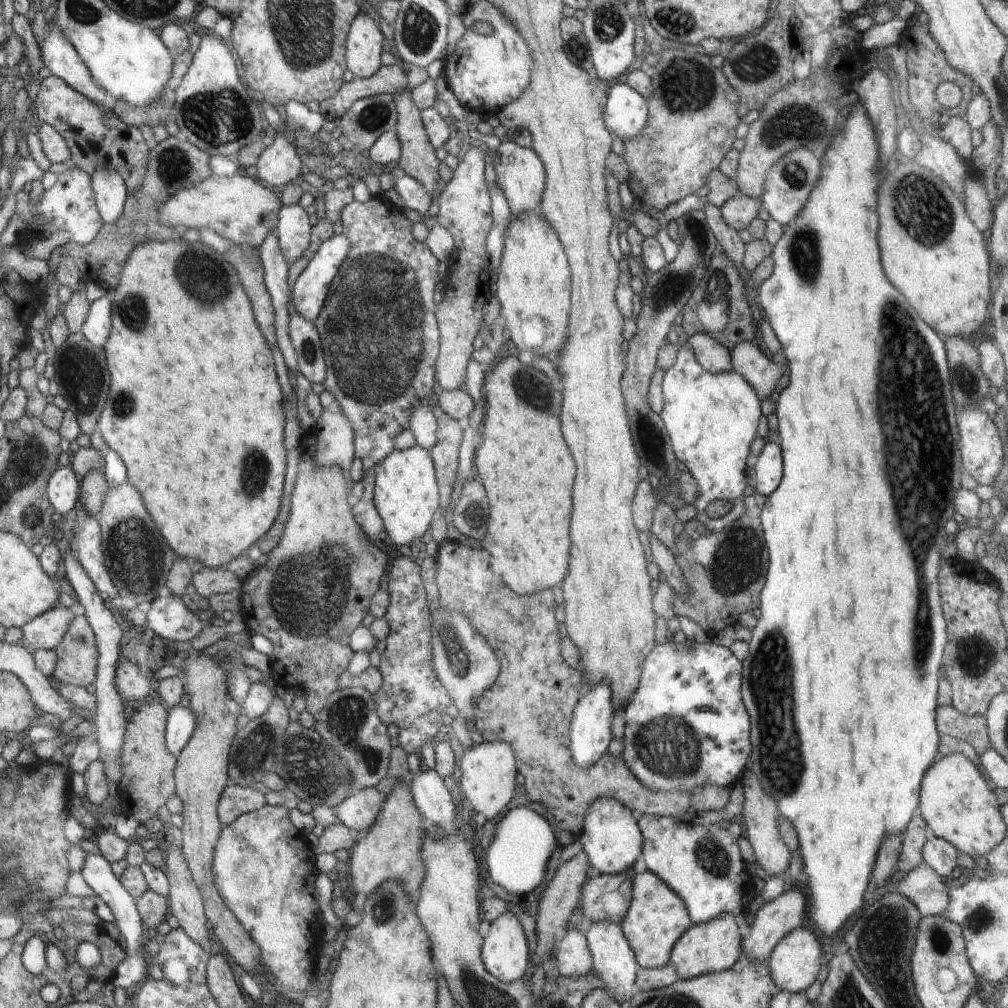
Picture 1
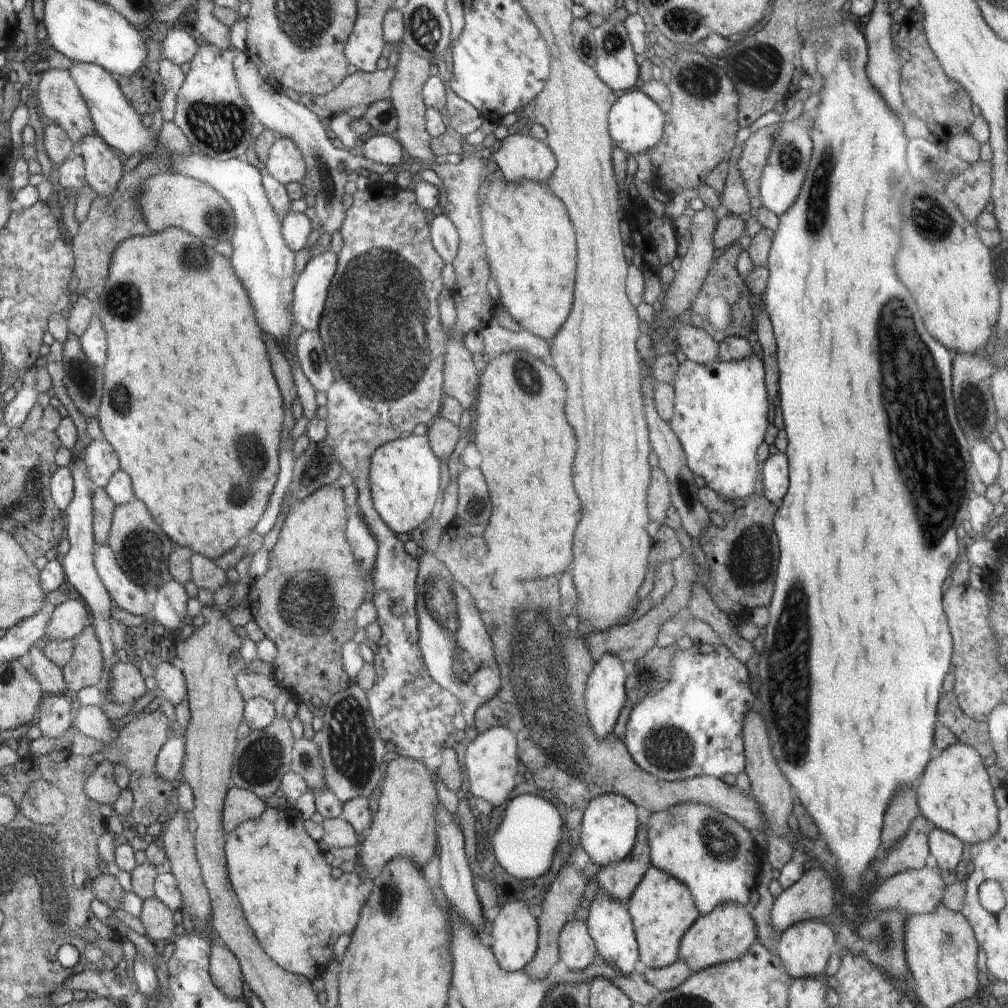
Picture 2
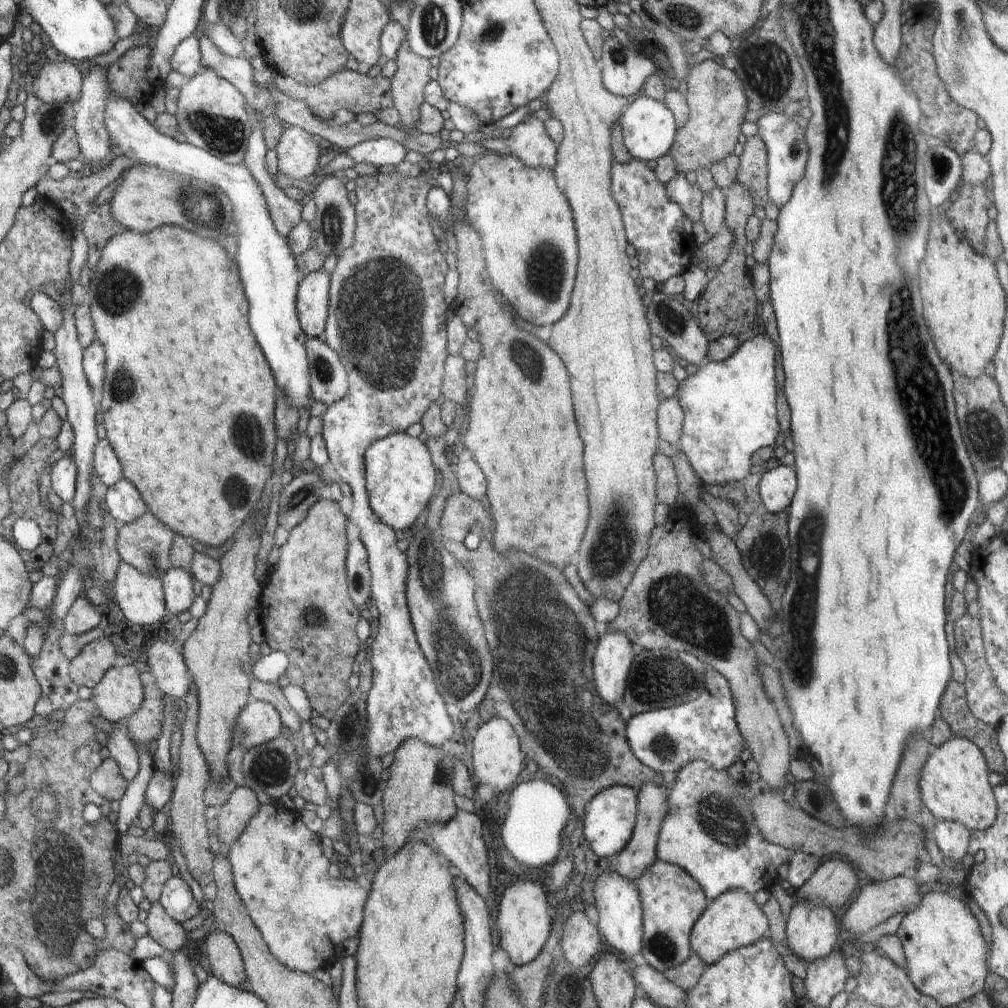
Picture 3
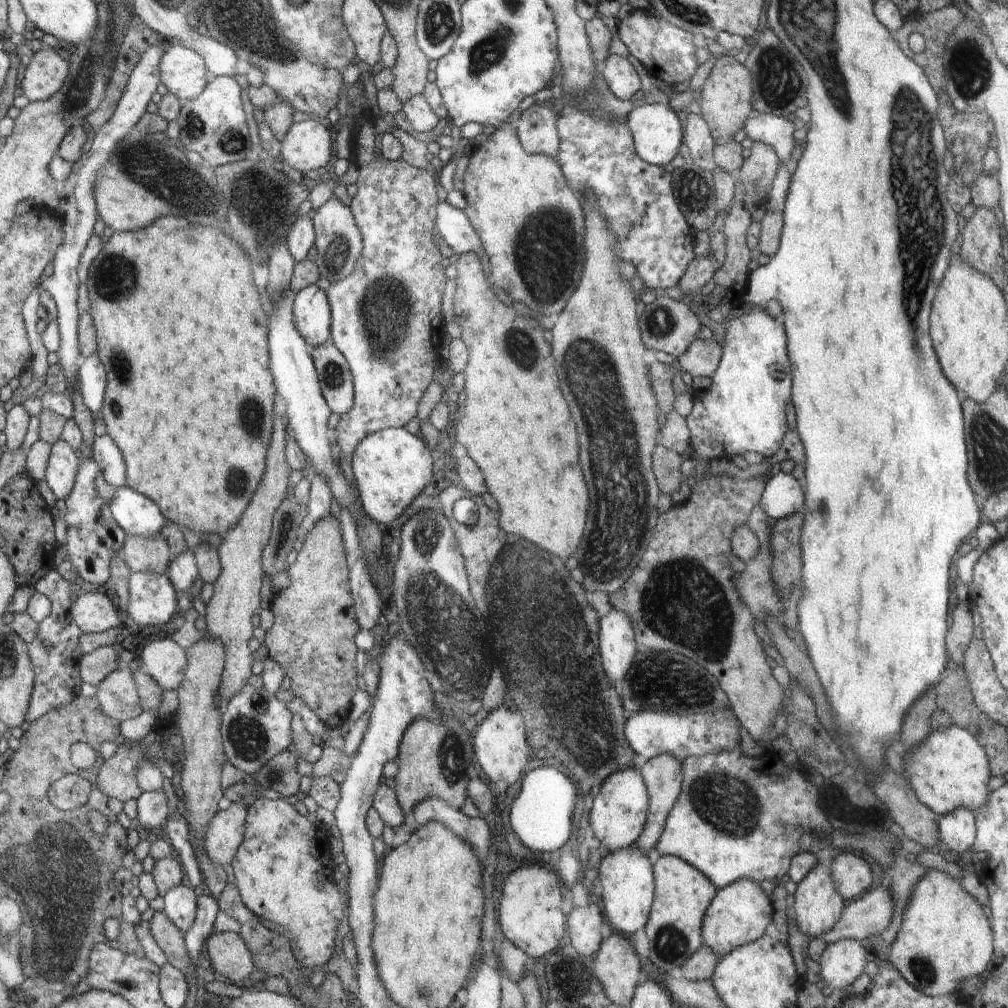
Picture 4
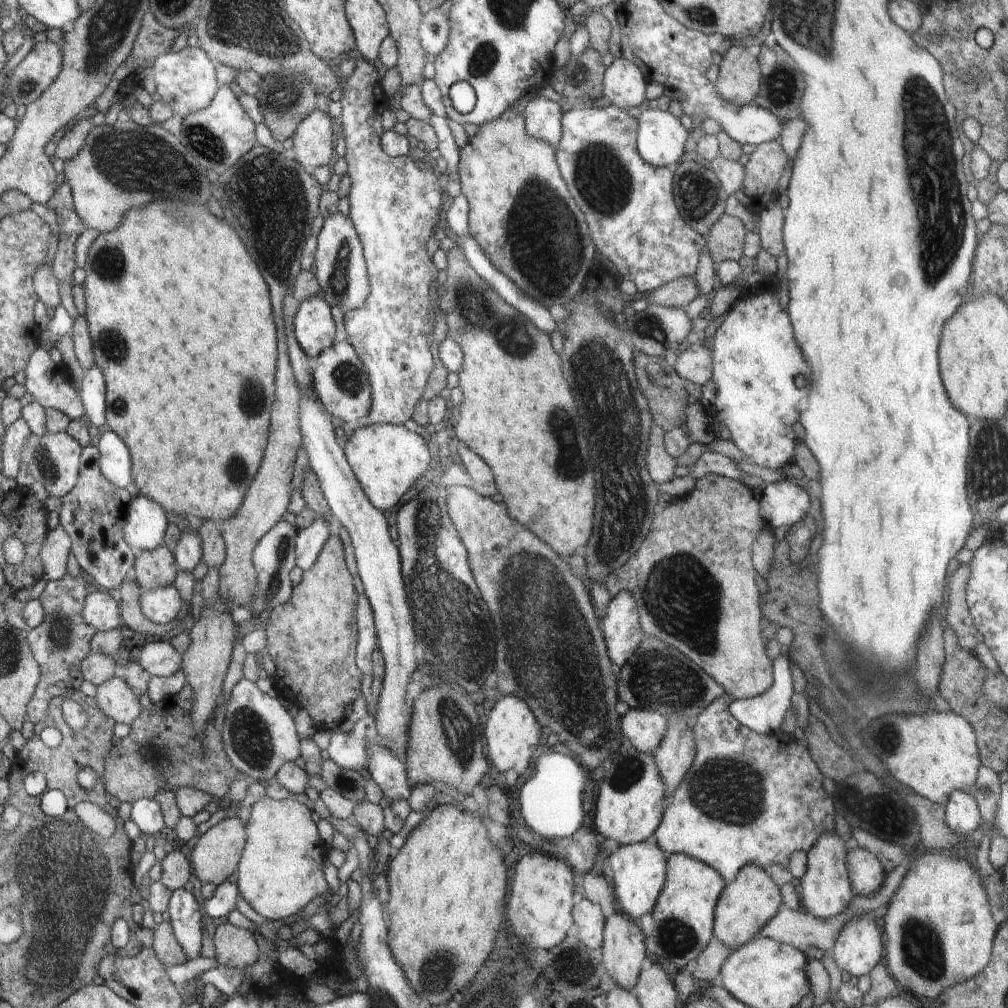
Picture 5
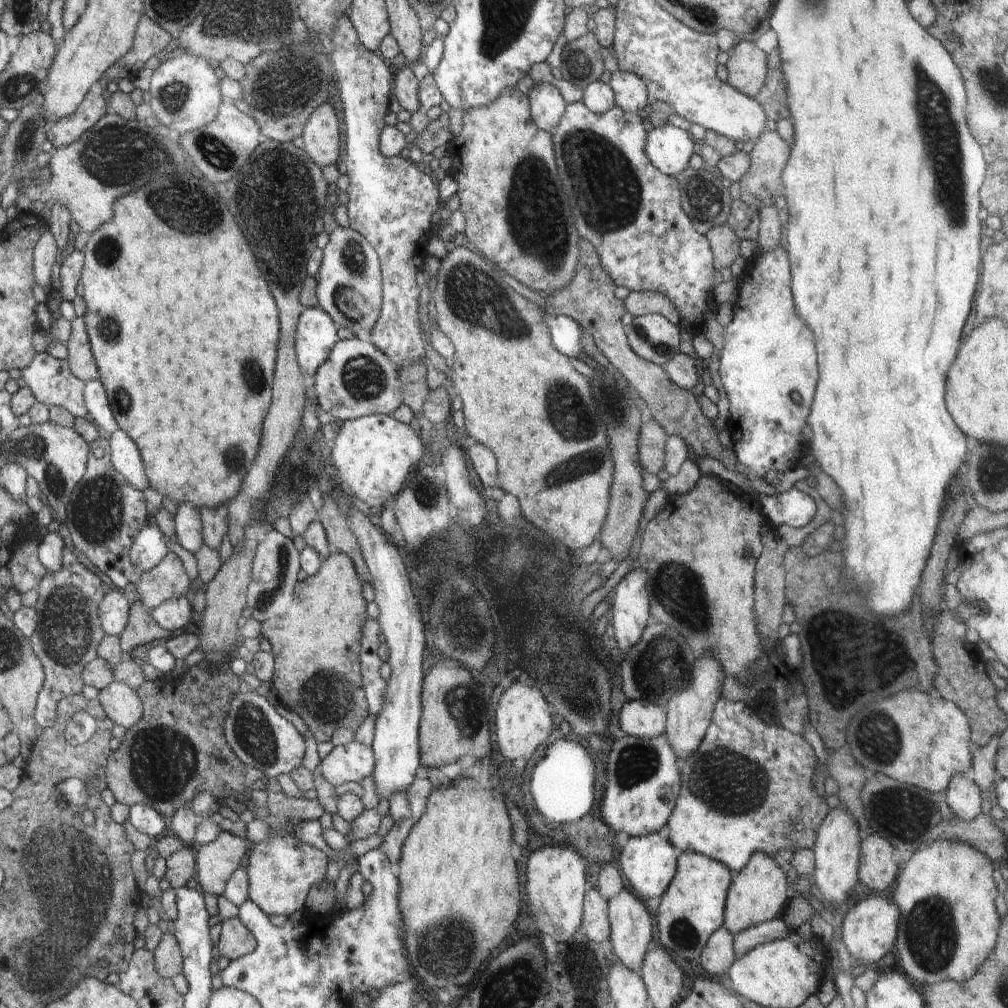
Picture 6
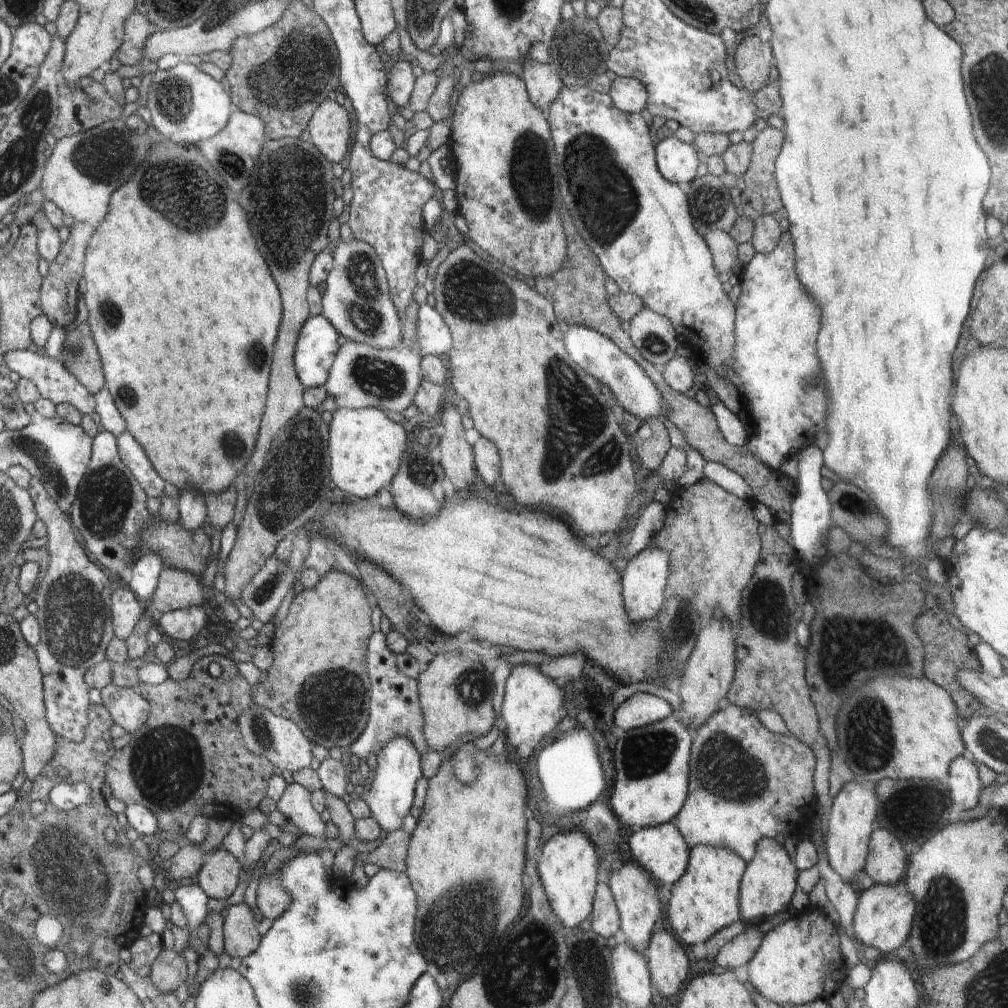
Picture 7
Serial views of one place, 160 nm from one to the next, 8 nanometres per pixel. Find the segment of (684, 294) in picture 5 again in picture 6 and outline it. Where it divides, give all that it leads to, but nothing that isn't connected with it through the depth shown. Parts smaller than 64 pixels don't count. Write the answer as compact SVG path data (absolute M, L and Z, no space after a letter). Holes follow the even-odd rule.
M631 291L628 297L623 300L625 312L632 317L640 317L657 313L664 316L672 324L681 327L679 313L672 307L668 297L661 293L651 291Z

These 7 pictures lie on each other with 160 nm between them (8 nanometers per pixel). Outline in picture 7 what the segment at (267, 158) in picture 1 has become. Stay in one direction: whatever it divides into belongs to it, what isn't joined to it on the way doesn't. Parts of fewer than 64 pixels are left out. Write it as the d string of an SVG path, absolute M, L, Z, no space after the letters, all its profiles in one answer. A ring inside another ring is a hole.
M324 100L308 128L310 142L332 163L342 162L350 146L350 116L334 100Z

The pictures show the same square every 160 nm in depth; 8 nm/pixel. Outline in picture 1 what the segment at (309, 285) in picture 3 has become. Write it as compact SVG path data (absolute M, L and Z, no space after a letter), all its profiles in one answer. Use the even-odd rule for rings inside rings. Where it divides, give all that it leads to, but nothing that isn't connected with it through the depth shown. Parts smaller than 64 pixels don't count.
M342 232L339 235L334 234L332 238L325 240L316 251L316 254L308 261L306 268L300 273L300 276L293 284L291 296L294 301L296 311L300 316L306 318L310 322L314 322L323 309L324 302L328 296L330 283L334 280L334 276L338 274L342 261L346 258L350 250L350 241Z

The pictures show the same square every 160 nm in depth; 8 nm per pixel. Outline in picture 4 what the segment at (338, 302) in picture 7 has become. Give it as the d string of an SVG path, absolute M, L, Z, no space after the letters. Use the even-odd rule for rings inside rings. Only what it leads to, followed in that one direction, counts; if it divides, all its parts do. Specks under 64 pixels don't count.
M332 196L316 211L313 225L317 248L316 264L320 276L327 278L330 282L338 282L350 276L363 249L363 238L360 229L356 226L352 211Z

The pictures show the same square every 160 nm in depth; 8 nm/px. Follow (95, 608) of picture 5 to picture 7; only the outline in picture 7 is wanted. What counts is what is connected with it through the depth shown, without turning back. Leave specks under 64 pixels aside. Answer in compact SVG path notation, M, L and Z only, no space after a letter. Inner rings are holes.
M118 588L111 596L112 628L114 637L126 641L135 631L143 615L144 605L128 588Z

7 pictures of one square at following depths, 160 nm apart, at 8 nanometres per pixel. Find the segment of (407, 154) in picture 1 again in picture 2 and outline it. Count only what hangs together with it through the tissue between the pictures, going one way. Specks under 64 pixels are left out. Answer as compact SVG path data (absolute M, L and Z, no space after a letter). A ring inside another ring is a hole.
M399 44L399 61L396 66L396 72L391 82L390 101L397 112L397 132L396 139L401 142L403 149L411 157L421 160L423 163L434 163L434 152L431 149L431 135L427 131L426 110L427 105L423 100L423 86L430 76L430 62L406 45Z

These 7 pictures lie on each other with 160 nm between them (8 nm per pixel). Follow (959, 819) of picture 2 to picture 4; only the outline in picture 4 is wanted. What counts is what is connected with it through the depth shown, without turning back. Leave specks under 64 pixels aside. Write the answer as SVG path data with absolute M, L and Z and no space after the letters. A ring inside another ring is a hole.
M950 725L931 733L904 757L906 780L918 800L944 816L958 807L966 807L976 813L988 798L988 781L991 778L989 760L984 748L968 729Z

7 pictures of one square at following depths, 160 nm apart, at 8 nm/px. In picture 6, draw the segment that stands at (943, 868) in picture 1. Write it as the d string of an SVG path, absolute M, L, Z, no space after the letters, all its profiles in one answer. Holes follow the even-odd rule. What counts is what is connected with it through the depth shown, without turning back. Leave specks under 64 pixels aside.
M955 775L945 792L945 801L957 819L970 821L982 813L981 791L968 775Z

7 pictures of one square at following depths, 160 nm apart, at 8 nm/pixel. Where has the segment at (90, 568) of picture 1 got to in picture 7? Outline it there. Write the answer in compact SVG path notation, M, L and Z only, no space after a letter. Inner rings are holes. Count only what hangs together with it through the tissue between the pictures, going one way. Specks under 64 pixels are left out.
M201 607L178 609L162 614L158 628L163 636L177 645L190 640L206 626L206 614Z

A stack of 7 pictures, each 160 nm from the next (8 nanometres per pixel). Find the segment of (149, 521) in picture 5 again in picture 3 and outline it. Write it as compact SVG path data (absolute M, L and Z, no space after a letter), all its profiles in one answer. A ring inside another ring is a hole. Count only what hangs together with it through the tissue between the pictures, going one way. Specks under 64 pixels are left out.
M124 478L120 479L114 486L107 487L103 502L113 520L122 520L124 525L133 523L148 512L138 489Z

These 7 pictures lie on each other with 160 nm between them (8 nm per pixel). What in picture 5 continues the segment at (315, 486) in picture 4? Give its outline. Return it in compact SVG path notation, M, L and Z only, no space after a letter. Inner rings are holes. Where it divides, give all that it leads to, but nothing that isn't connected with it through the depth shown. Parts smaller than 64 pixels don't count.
M315 514L314 522L305 529L298 530L295 538L295 563L303 571L312 568L322 547L330 536L330 521Z

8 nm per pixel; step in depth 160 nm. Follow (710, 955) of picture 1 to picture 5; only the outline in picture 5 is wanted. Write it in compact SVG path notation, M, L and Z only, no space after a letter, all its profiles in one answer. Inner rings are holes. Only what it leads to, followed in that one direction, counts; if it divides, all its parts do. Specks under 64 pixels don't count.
M746 865L736 878L725 884L715 908L714 937L720 939L731 951L746 941L758 936L759 930L779 911L783 898L779 887L769 875L769 871L756 865Z

